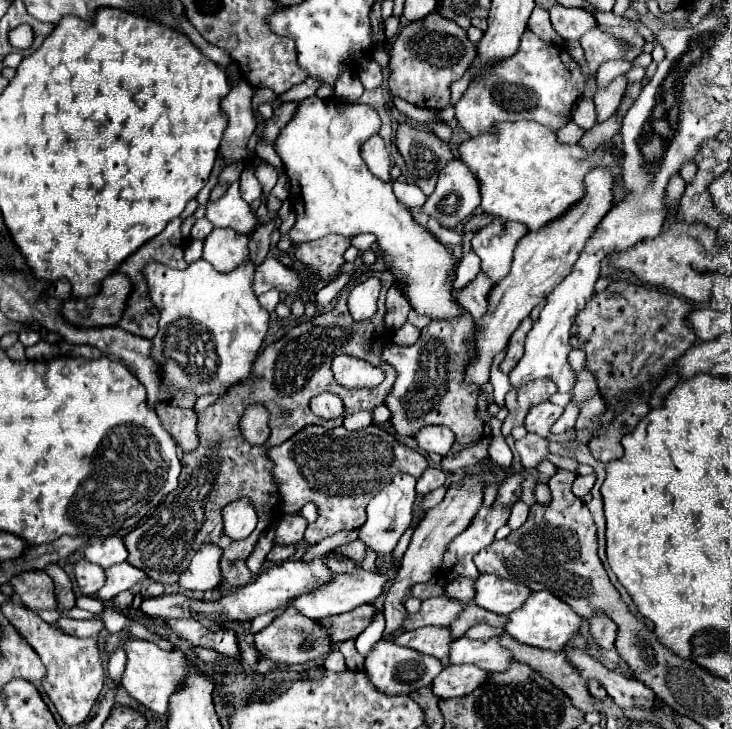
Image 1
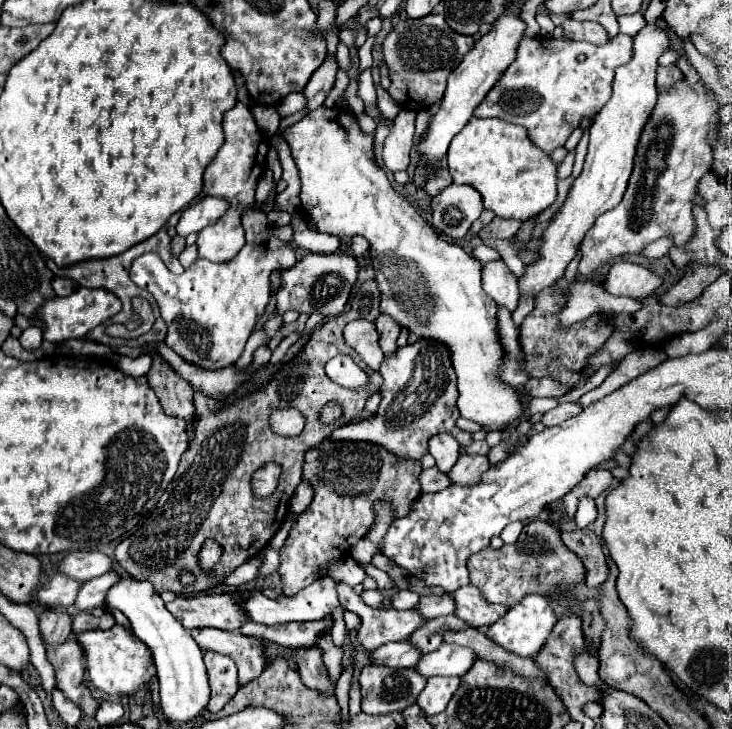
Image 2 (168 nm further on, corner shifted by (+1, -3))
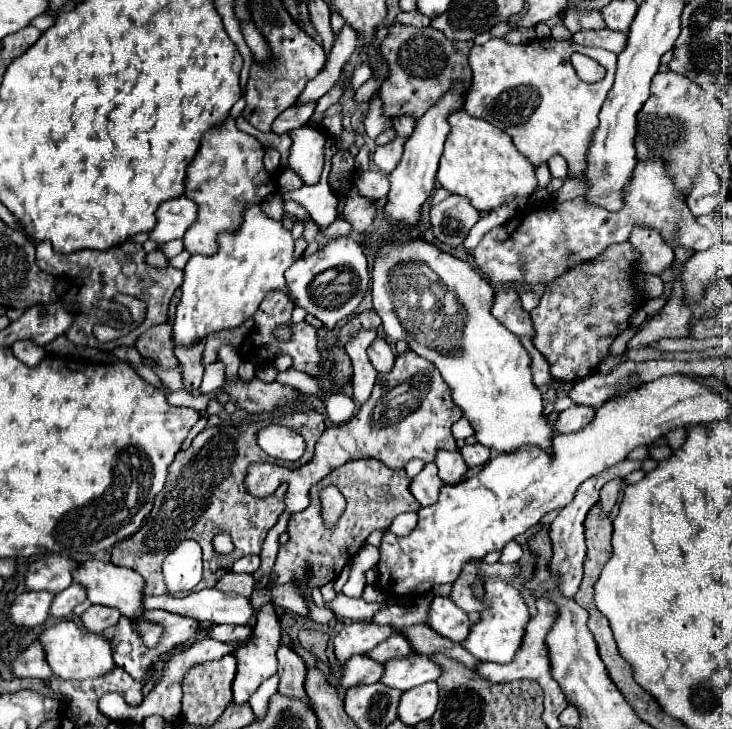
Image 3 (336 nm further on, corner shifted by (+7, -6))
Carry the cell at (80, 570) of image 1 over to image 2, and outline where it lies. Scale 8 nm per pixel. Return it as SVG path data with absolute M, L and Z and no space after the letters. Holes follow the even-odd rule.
M55 575L49 583L37 589L37 601L47 607L71 607L75 603L75 595L79 593L81 583L75 579L67 579L65 575Z

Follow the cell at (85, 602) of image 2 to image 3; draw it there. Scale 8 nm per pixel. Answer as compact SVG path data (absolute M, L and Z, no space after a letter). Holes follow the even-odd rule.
M71 584L63 592L55 594L55 600L53 600L53 606L49 608L49 612L55 618L67 618L73 612L73 608L83 600L85 600L85 590L79 584Z

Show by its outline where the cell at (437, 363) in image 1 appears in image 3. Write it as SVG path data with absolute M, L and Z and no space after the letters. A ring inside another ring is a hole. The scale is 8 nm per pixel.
M409 350L395 360L395 366L387 374L379 374L371 398L359 408L359 412L347 420L345 424L327 428L317 446L315 456L309 464L301 466L299 470L291 470L289 474L289 490L285 494L285 510L273 530L269 530L263 550L261 550L261 568L253 574L255 586L265 588L269 584L269 572L275 564L277 550L279 550L279 536L287 532L289 518L309 506L309 488L317 484L329 470L343 466L349 460L357 458L377 458L389 468L403 468L411 458L421 458L423 462L433 462L439 450L457 450L455 438L451 436L451 426L461 418L461 410L453 402L449 394L449 386L437 372L433 364L421 358L417 352ZM405 384L405 392L393 392L397 386Z

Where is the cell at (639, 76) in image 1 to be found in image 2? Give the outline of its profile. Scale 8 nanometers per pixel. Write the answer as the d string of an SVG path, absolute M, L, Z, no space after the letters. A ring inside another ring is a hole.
M655 23L645 25L635 35L633 59L615 71L613 95L605 103L605 107L595 115L593 127L589 129L589 153L585 157L585 167L581 175L575 179L565 203L559 207L549 227L543 231L537 259L525 265L525 273L519 277L521 297L533 297L543 289L553 287L563 277L571 259L577 255L577 247L581 245L585 233L591 229L595 219L605 211L613 209L623 199L633 169L637 139L657 99L655 71L657 71L657 59L663 53L663 41L659 35L667 35L667 33L657 29Z

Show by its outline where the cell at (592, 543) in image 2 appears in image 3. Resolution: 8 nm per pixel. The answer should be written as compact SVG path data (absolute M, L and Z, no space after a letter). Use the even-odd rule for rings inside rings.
M617 478L617 480L607 482L607 484L601 488L601 500L599 500L599 502L603 504L603 508L607 508L607 512L611 512L613 506L619 502L619 492L621 492L623 486L625 486L623 478Z

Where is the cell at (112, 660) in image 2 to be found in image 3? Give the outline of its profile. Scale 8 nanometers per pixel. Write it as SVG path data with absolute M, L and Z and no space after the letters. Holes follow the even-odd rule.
M61 620L49 628L45 628L37 640L41 642L45 650L45 660L55 676L63 680L85 680L85 678L97 678L107 674L111 668L115 668L111 646L103 636L97 636L89 630L81 630L71 620Z

